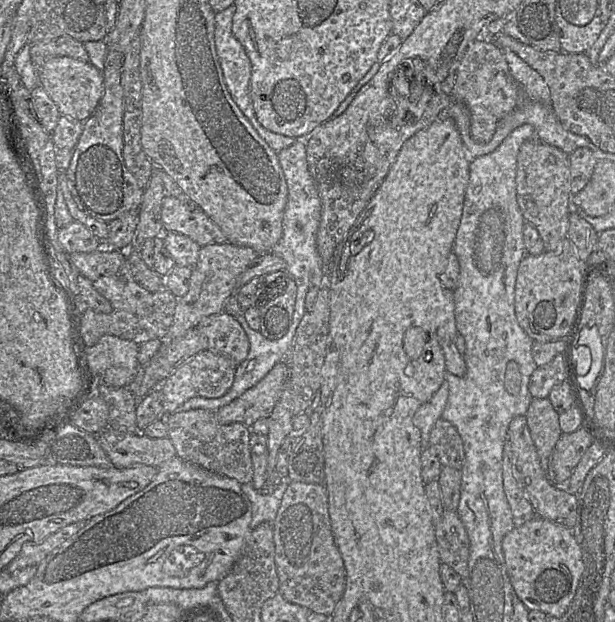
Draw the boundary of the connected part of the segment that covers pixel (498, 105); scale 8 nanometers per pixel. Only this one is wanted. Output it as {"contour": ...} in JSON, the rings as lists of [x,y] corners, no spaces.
{"contour":[[[475,39],[469,42],[457,69],[449,73],[441,86],[453,101],[468,108],[471,119],[470,133],[472,139],[479,144],[490,142],[499,120],[528,101],[509,71],[503,50],[493,41]]]}

